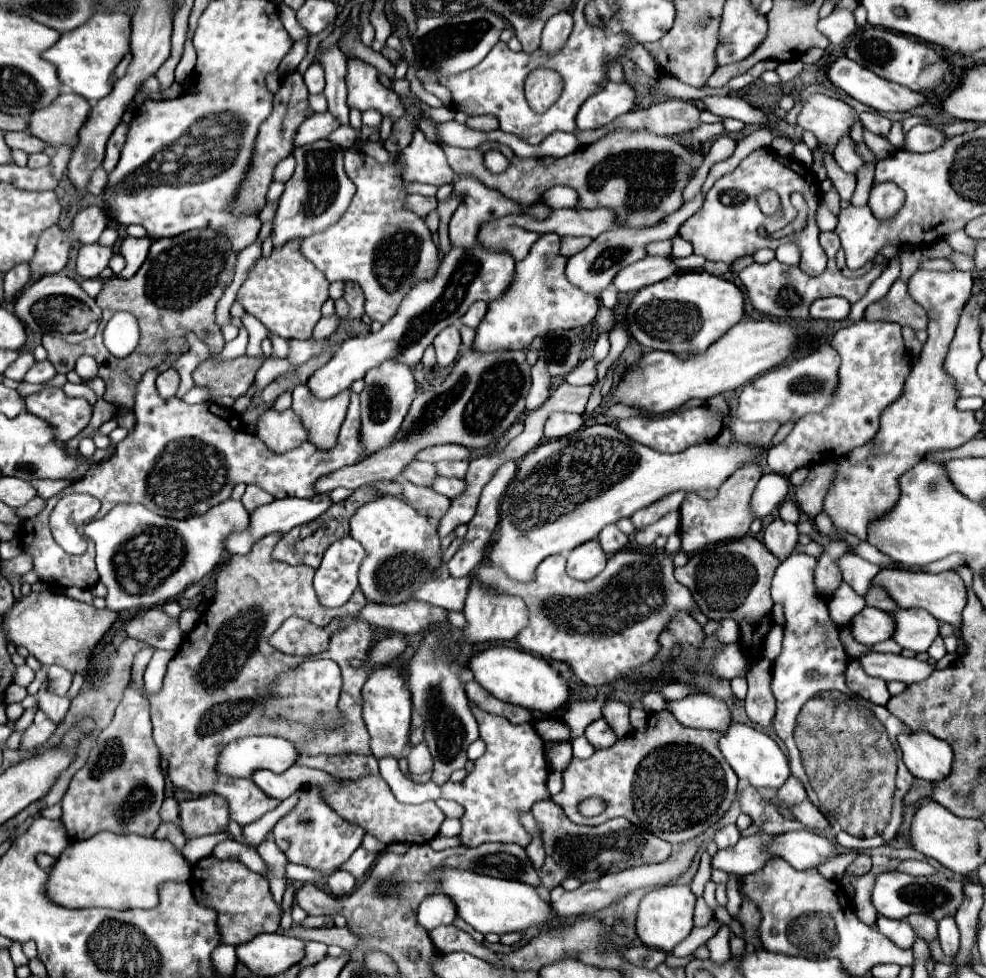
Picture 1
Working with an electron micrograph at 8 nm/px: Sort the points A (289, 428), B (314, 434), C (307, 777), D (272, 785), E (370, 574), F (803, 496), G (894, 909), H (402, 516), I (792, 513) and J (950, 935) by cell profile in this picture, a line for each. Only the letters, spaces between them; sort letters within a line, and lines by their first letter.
A
B
C D
E H
F
G
I
J

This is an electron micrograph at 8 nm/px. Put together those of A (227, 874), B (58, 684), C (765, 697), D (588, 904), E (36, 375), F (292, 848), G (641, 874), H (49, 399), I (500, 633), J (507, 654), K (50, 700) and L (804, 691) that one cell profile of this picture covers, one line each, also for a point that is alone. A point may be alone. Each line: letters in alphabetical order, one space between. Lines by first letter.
A
B
C
D G
E
F
H
I
J
K
L

